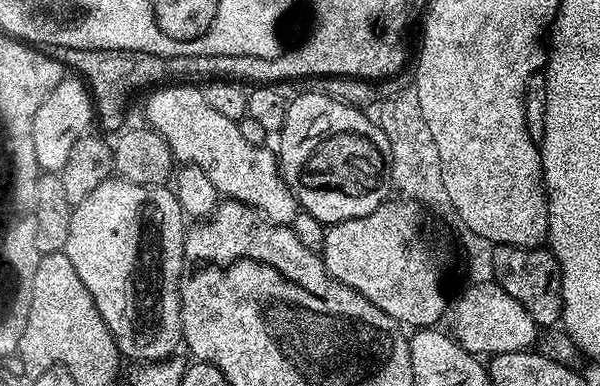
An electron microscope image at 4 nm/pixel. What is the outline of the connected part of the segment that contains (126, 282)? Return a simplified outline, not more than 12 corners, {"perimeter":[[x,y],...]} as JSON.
{"perimeter":[[98,183],[62,252],[121,358],[181,348],[186,214]]}

